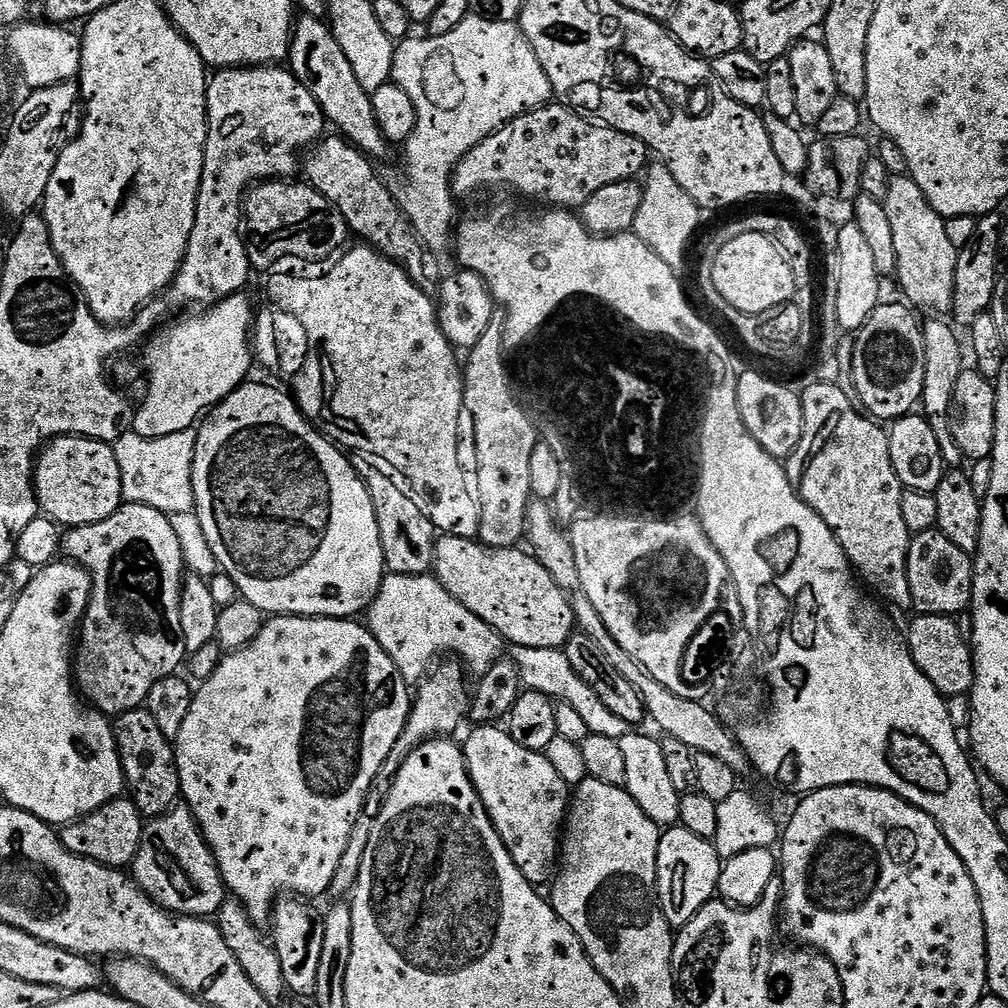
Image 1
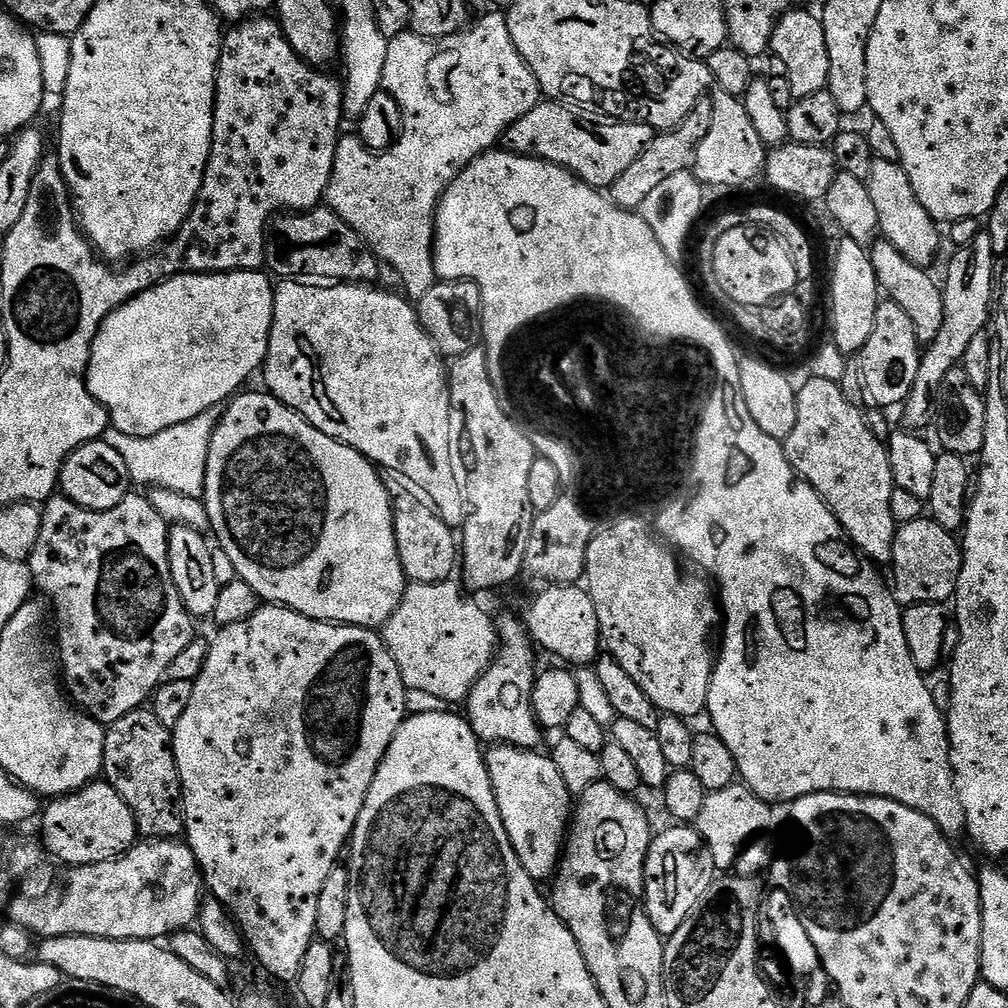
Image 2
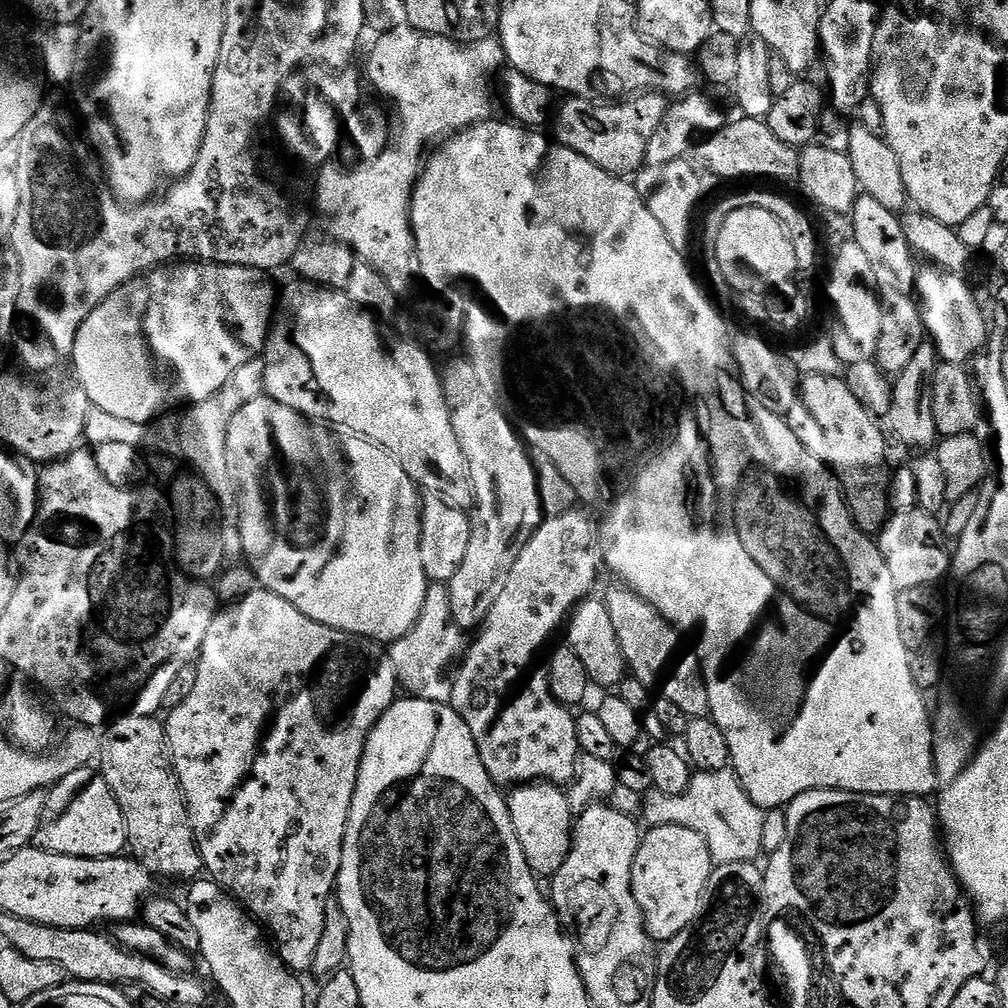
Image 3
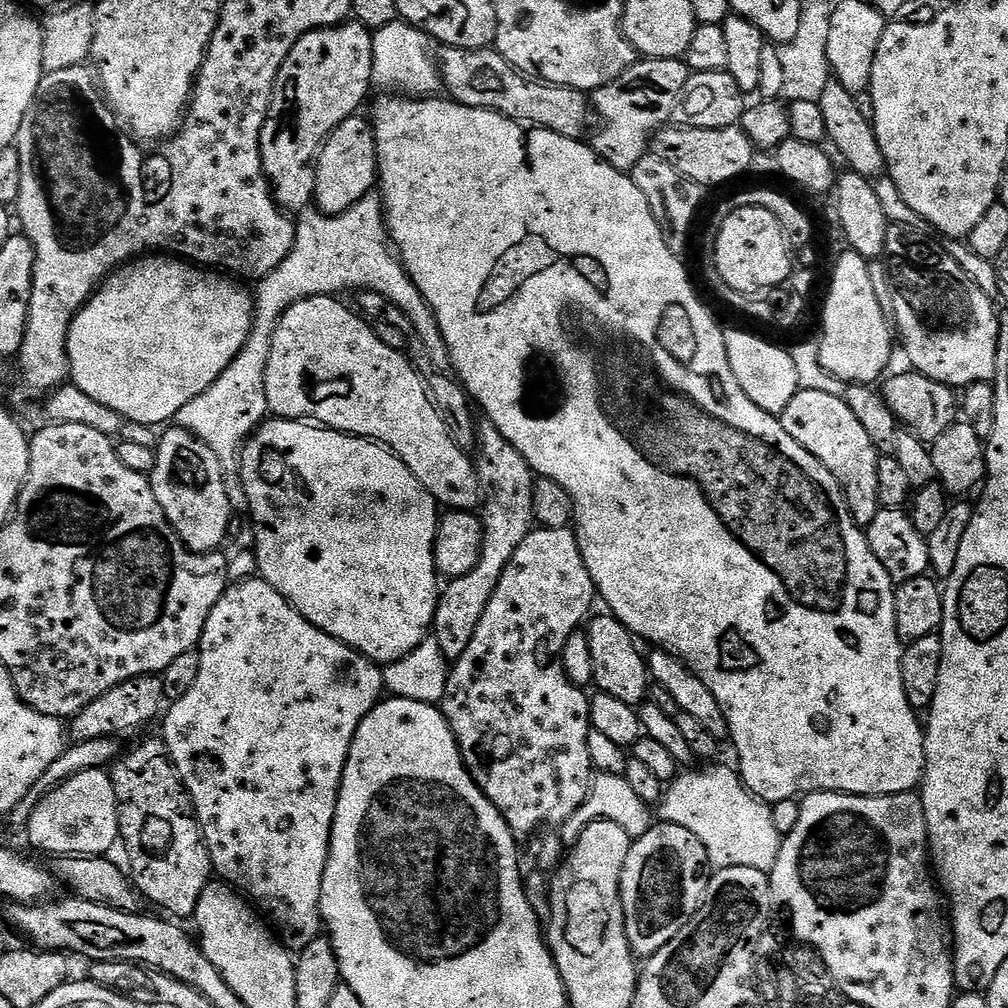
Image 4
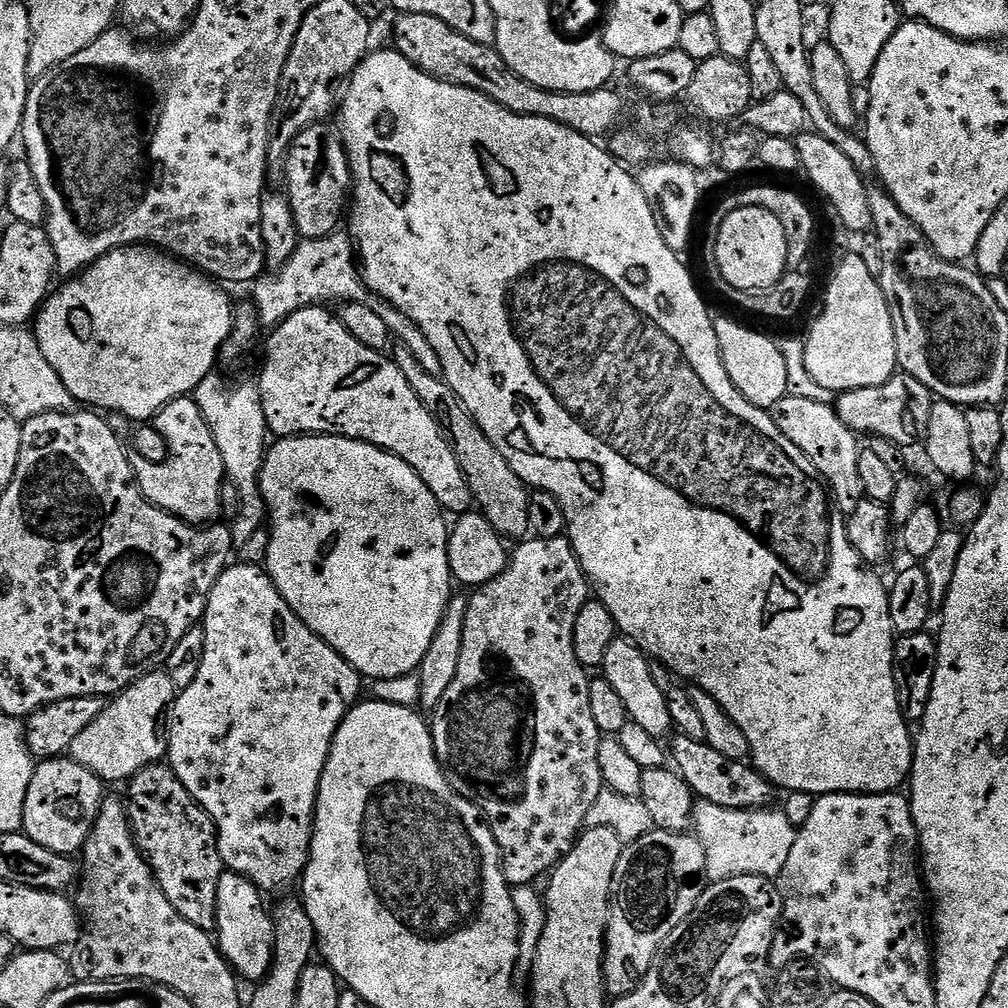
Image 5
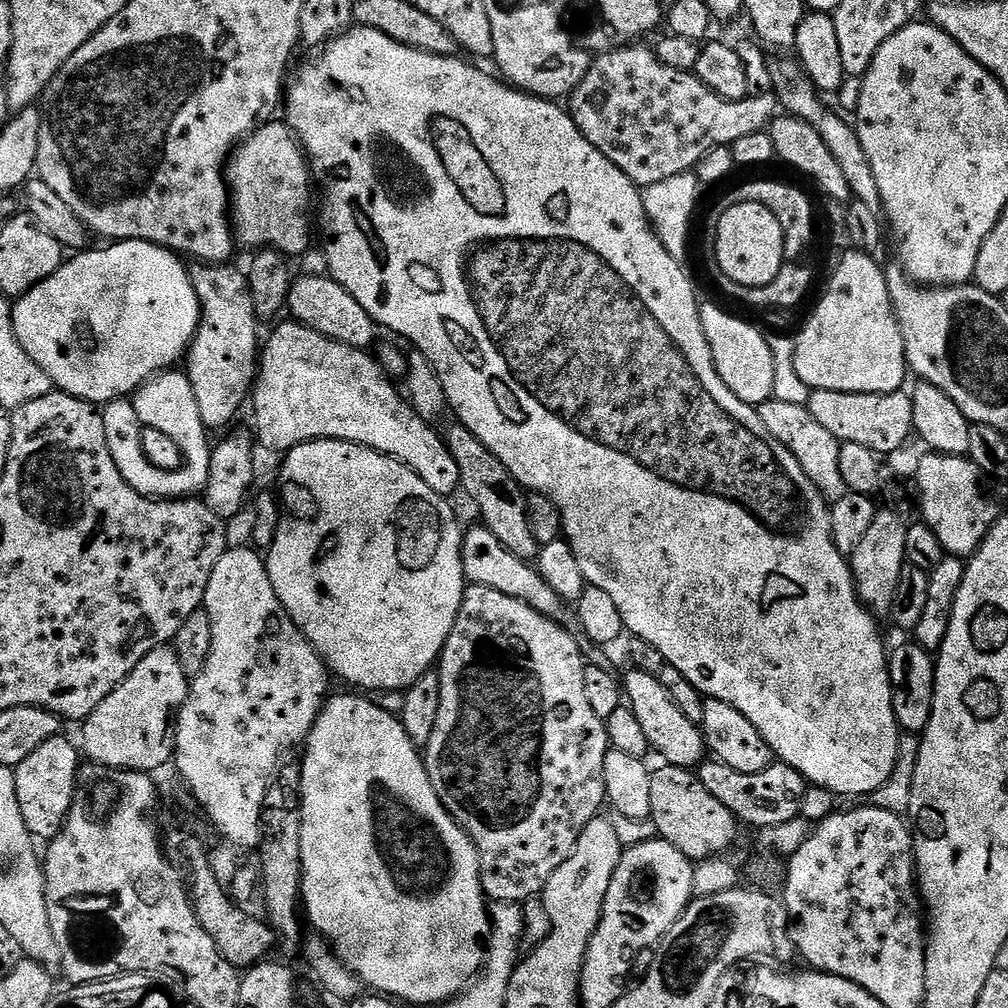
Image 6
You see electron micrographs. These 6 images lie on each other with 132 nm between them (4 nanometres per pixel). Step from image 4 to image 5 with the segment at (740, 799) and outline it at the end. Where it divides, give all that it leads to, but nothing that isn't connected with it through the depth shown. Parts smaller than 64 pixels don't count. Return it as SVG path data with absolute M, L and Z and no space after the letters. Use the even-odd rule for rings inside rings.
M700 802L694 808L694 835L696 839L702 842L702 846L706 850L706 876L709 881L725 880L726 878L738 878L739 876L762 876L765 878L779 878L782 870L786 866L786 858L790 858L790 850L792 842L796 838L797 829L792 827L790 818L786 818L786 814L782 810L772 812L768 808L727 808L726 806L714 806L707 802Z

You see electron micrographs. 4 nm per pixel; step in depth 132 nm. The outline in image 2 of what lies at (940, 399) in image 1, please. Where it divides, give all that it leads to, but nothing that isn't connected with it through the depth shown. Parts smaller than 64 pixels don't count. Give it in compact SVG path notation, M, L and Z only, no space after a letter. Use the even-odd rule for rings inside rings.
M877 239L870 249L877 285L887 299L893 300L914 322L914 334L921 346L927 346L938 338L938 330L942 330L942 314L944 313L944 293L938 280L931 276L931 271L917 266L890 244L886 239Z

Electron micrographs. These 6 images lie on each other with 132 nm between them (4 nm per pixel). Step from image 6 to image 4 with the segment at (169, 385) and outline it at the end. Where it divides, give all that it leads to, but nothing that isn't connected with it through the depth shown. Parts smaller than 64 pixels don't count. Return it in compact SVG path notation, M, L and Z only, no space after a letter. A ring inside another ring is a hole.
M172 426L168 430L158 443L156 465L150 473L154 498L158 498L158 506L162 506L172 529L180 535L189 551L217 551L220 543L229 539L229 526L234 515L218 454L185 428Z

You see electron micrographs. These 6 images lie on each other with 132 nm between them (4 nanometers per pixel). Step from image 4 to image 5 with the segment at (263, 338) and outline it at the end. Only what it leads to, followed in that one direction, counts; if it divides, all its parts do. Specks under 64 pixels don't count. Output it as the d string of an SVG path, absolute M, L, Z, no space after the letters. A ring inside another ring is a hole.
M333 234L314 238L313 240L301 239L290 260L275 274L265 274L255 281L251 289L251 303L256 306L256 315L261 325L275 326L281 320L287 318L303 308L313 306L331 305L331 300L340 300L350 304L365 304L386 322L391 339L399 342L414 358L418 358L418 364L426 374L440 376L442 373L442 362L438 362L438 354L434 354L434 346L426 342L426 334L402 314L393 304L376 296L360 280L357 261L354 259L352 241L347 235ZM213 374L196 387L194 399L198 410L202 410L202 418L210 426L210 434L214 434L218 454L222 454L227 483L238 490L240 505L236 507L236 515L231 517L230 527L233 545L239 549L246 546L246 541L266 524L266 509L260 493L260 471L270 433L266 414L262 414L260 389L255 383L227 384L219 374Z

